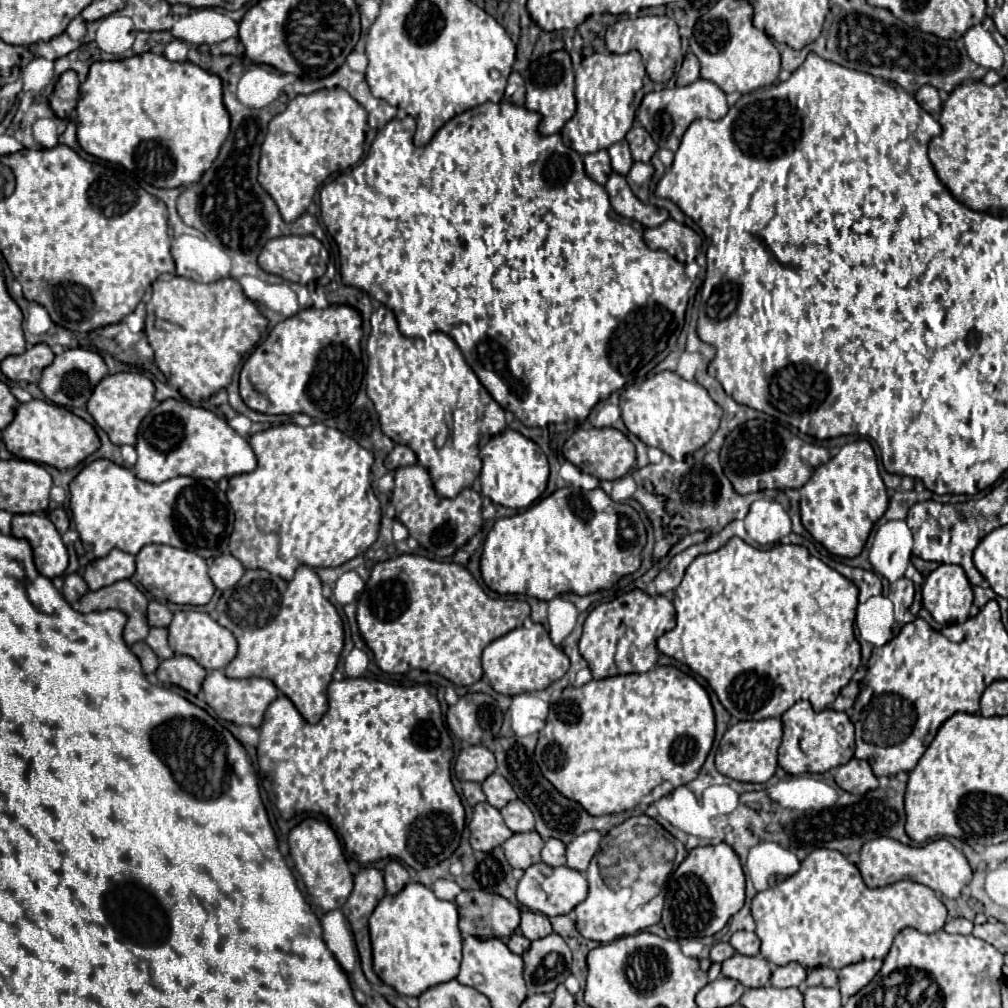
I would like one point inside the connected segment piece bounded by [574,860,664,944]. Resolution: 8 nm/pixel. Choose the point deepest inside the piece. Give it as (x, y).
(605, 915)

